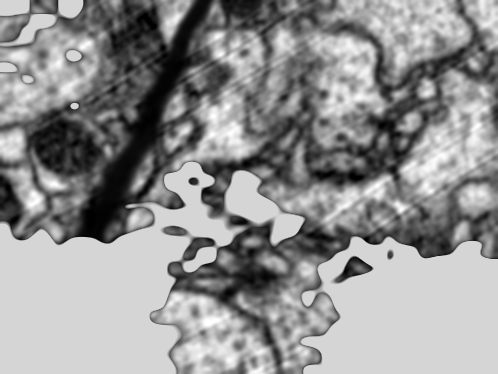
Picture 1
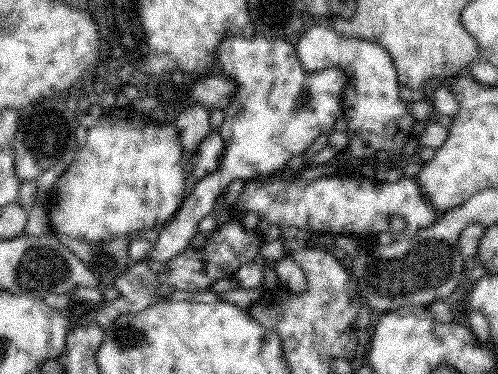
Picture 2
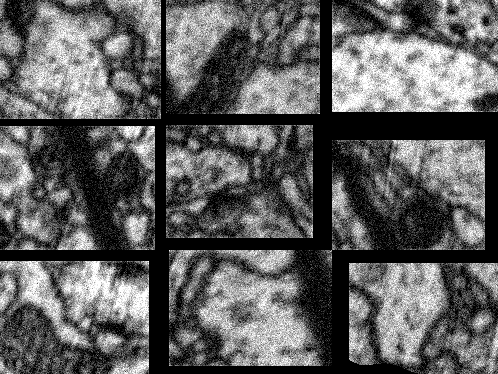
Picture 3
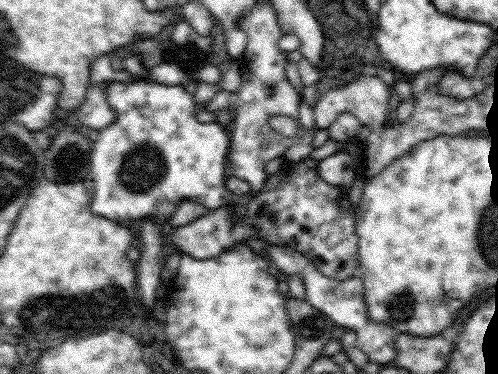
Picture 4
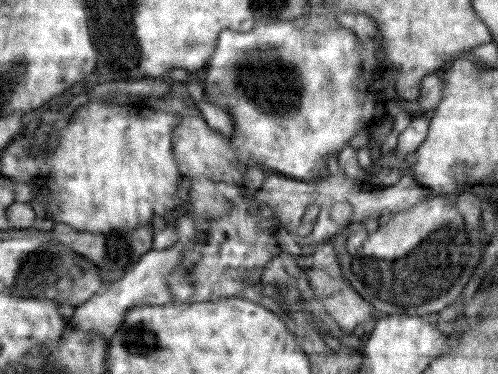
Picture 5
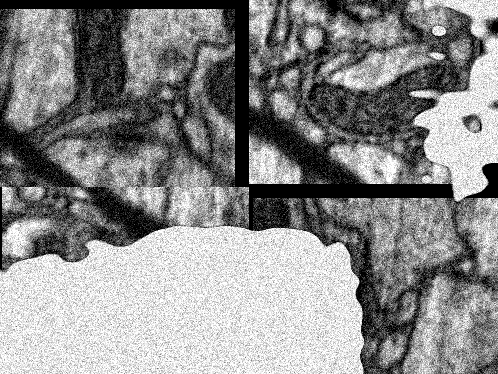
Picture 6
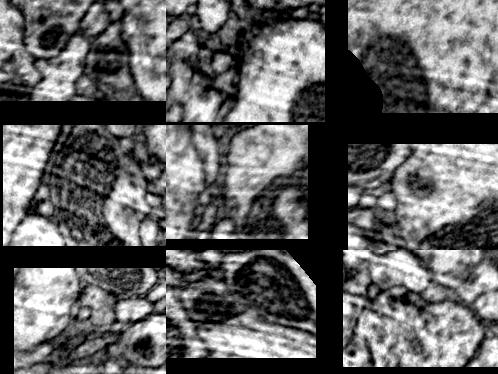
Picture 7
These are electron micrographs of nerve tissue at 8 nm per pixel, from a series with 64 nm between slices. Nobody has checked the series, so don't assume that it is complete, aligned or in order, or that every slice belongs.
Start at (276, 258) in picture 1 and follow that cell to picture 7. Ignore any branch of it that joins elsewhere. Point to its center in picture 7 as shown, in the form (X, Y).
(132, 311)

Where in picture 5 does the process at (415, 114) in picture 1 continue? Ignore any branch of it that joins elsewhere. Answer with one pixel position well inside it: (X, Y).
(411, 138)

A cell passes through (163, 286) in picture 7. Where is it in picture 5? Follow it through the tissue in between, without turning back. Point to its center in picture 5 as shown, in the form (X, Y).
(323, 260)

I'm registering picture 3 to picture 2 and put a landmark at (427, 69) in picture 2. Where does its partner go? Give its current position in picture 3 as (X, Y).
(142, 19)

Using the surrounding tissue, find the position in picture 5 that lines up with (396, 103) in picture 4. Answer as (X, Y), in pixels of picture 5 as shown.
(341, 335)

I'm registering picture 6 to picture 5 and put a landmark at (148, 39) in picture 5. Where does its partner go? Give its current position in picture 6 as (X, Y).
(132, 54)

